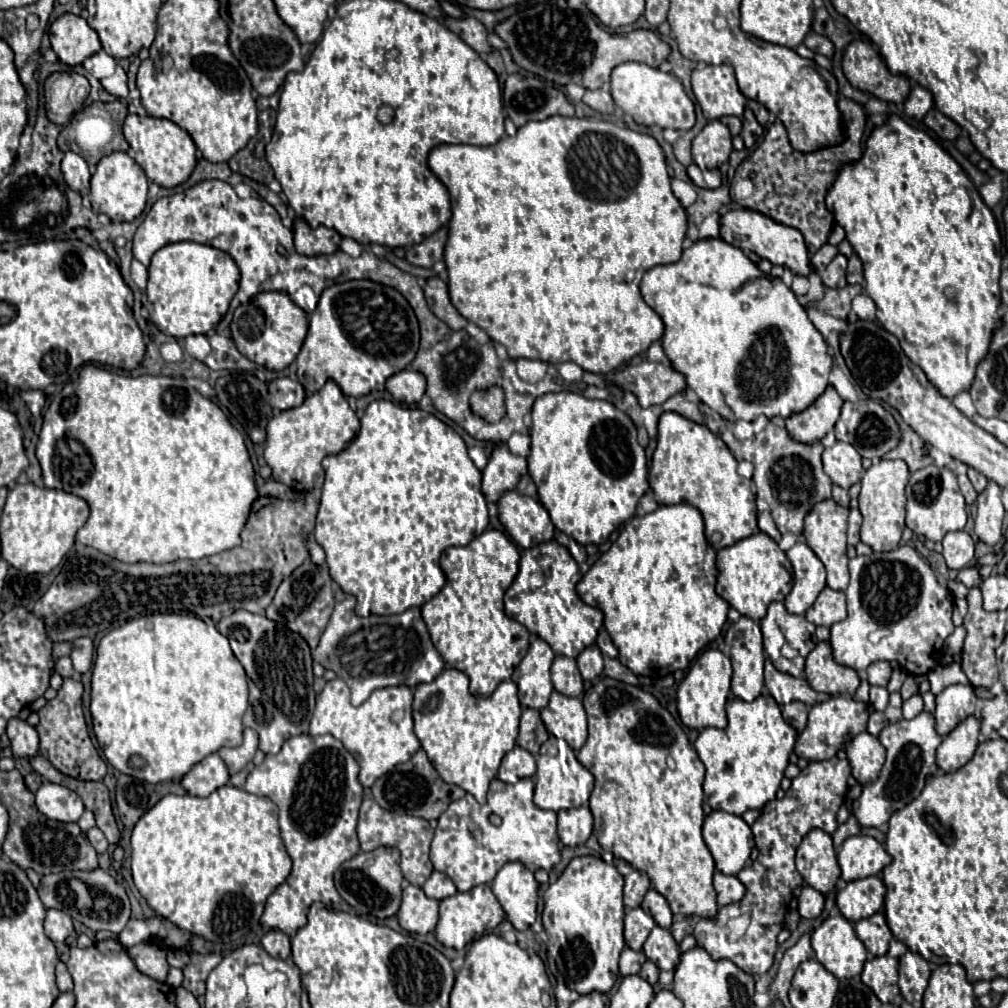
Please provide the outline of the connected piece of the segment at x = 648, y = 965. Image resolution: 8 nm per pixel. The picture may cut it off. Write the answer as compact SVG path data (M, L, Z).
M645 961L643 967L641 967L641 971L639 971L639 975L653 985L653 983L657 981L657 977L659 977L659 969L657 969L657 965L653 965L651 961Z

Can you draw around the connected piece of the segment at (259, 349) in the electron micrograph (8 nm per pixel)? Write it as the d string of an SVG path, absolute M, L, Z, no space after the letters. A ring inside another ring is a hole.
M279 291L259 293L257 297L251 299L247 309L249 309L249 315L247 315L249 321L235 321L233 323L233 325L239 323L239 337L233 335L233 341L239 349L239 353L245 355L247 359L251 359L253 363L263 365L267 369L273 369L273 371L285 369L297 357L297 353L303 345L303 339L307 335L307 327L309 327L307 313L301 307L297 307L289 299L287 293L279 293Z

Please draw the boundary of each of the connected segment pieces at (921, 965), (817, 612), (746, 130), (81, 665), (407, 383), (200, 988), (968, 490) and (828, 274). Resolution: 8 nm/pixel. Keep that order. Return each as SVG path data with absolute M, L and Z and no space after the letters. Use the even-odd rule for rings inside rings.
M907 951L899 959L899 989L905 1001L913 1003L923 997L929 975L931 975L929 963L919 953Z
M825 587L817 601L807 609L805 613L807 621L823 627L831 627L837 621L843 621L847 617L847 605L845 605L845 593L843 591L833 591Z
M745 109L745 113L743 113L743 129L741 129L741 137L745 141L745 147L751 149L755 145L755 141L761 137L761 133L763 133L763 127L757 123L753 111Z
M79 637L71 645L73 645L71 661L73 661L75 671L79 671L79 673L89 671L91 669L91 659L93 659L93 641L89 637Z
M403 369L403 371L395 373L393 377L389 377L385 387L393 395L395 401L411 405L423 397L425 377L421 377L421 373L417 373L413 369Z
M191 953L191 961L183 967L183 987L189 989L195 997L201 997L205 993L205 977L211 973L213 967L219 965L221 953L211 955L199 955Z
M961 473L957 479L959 479L959 489L961 489L963 497L965 497L965 503L967 503L967 505L973 505L975 499L977 499L977 495L975 495L975 489L973 489L971 481L965 479L965 473Z
M839 253L839 255L827 265L827 269L823 271L823 285L825 285L825 287L835 287L835 289L845 287L845 285L847 285L847 281L845 281L845 267L847 267L847 257Z

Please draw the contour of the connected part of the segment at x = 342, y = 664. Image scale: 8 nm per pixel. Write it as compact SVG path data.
M355 603L335 605L331 621L313 651L313 661L335 671L335 675L349 685L353 705L367 701L373 689L391 685L407 685L413 689L419 683L433 681L441 669L445 669L445 661L433 647L417 607L399 615L371 615L363 619L353 613L353 605Z

